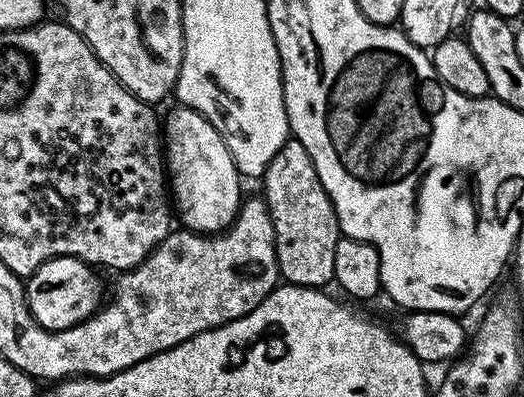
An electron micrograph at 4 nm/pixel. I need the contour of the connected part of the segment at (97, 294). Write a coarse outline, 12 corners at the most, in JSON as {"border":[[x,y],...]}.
{"border":[[77,257],[24,282],[45,329],[70,329],[103,304],[98,270]]}

